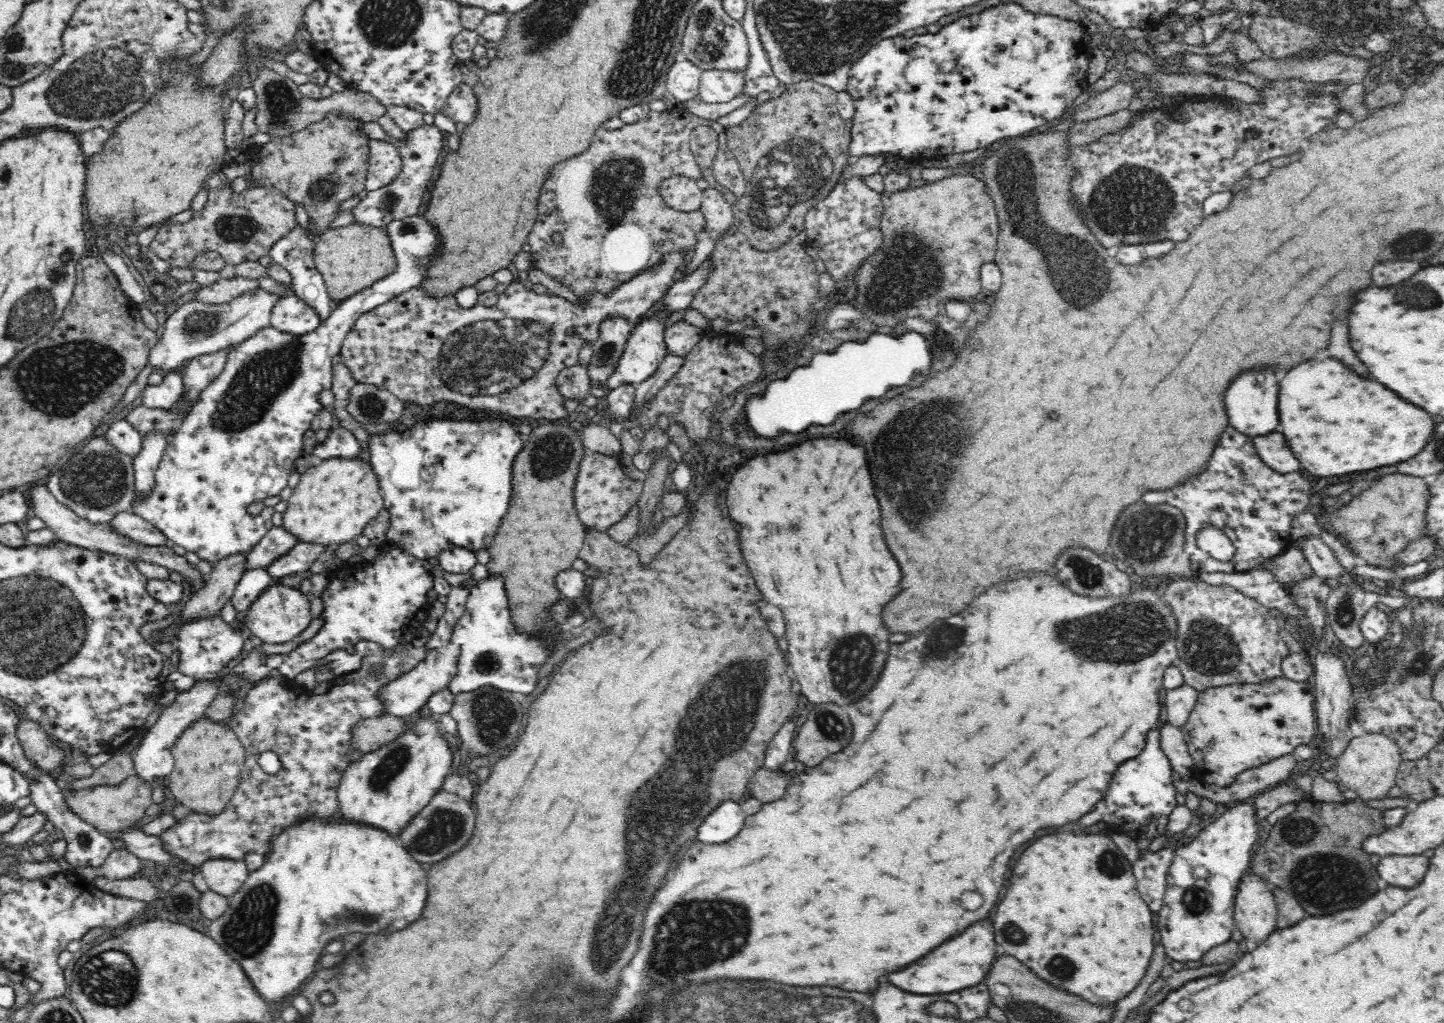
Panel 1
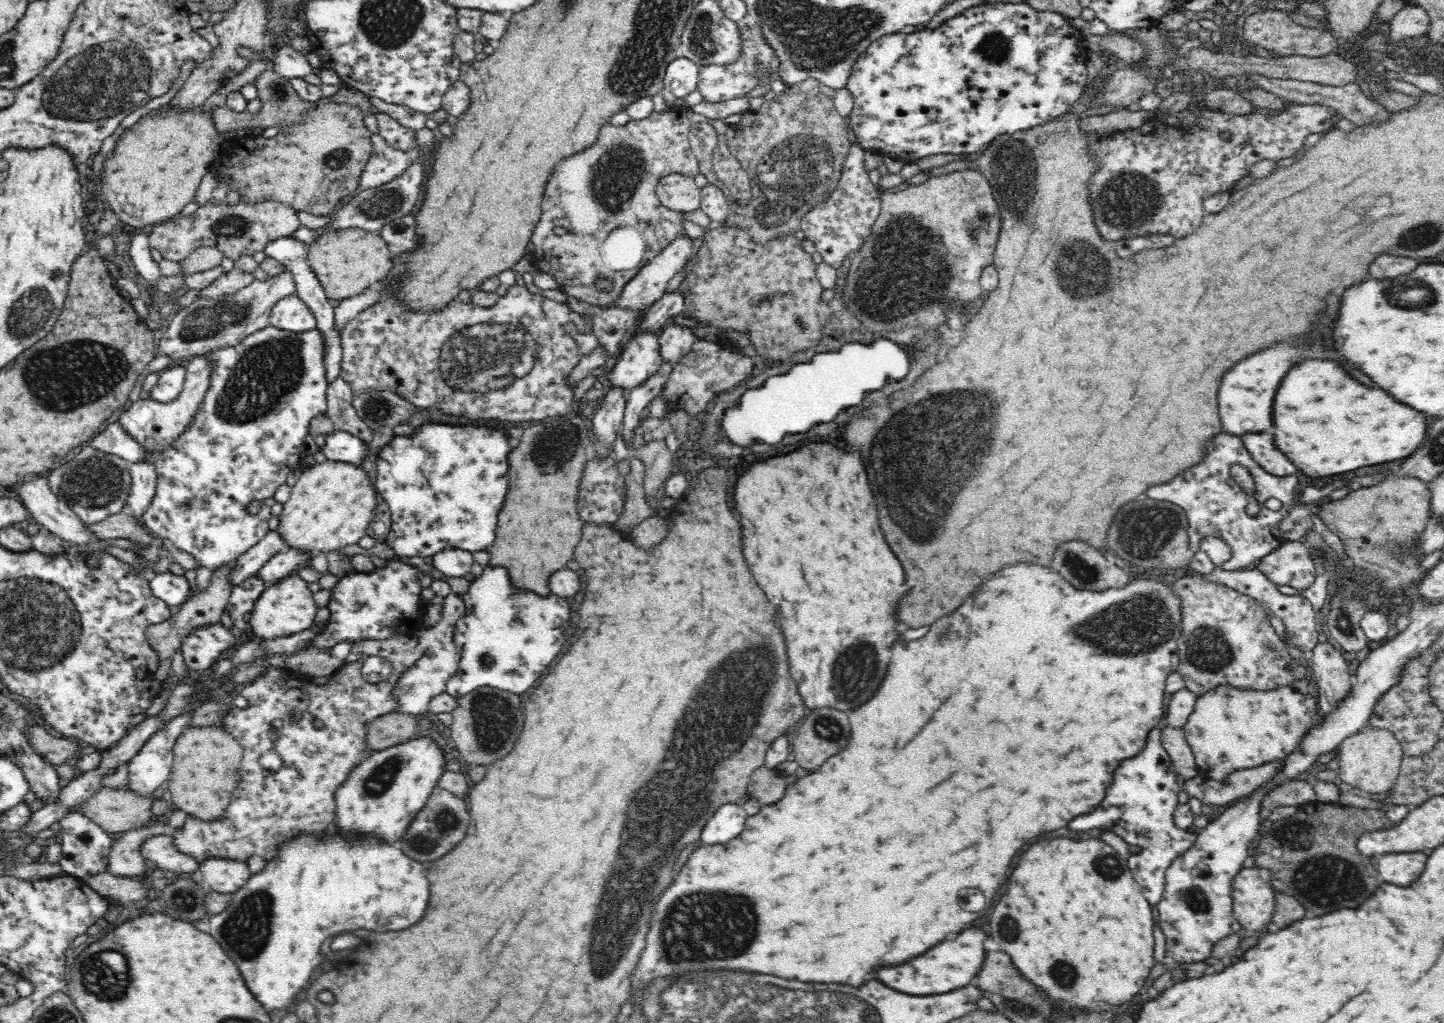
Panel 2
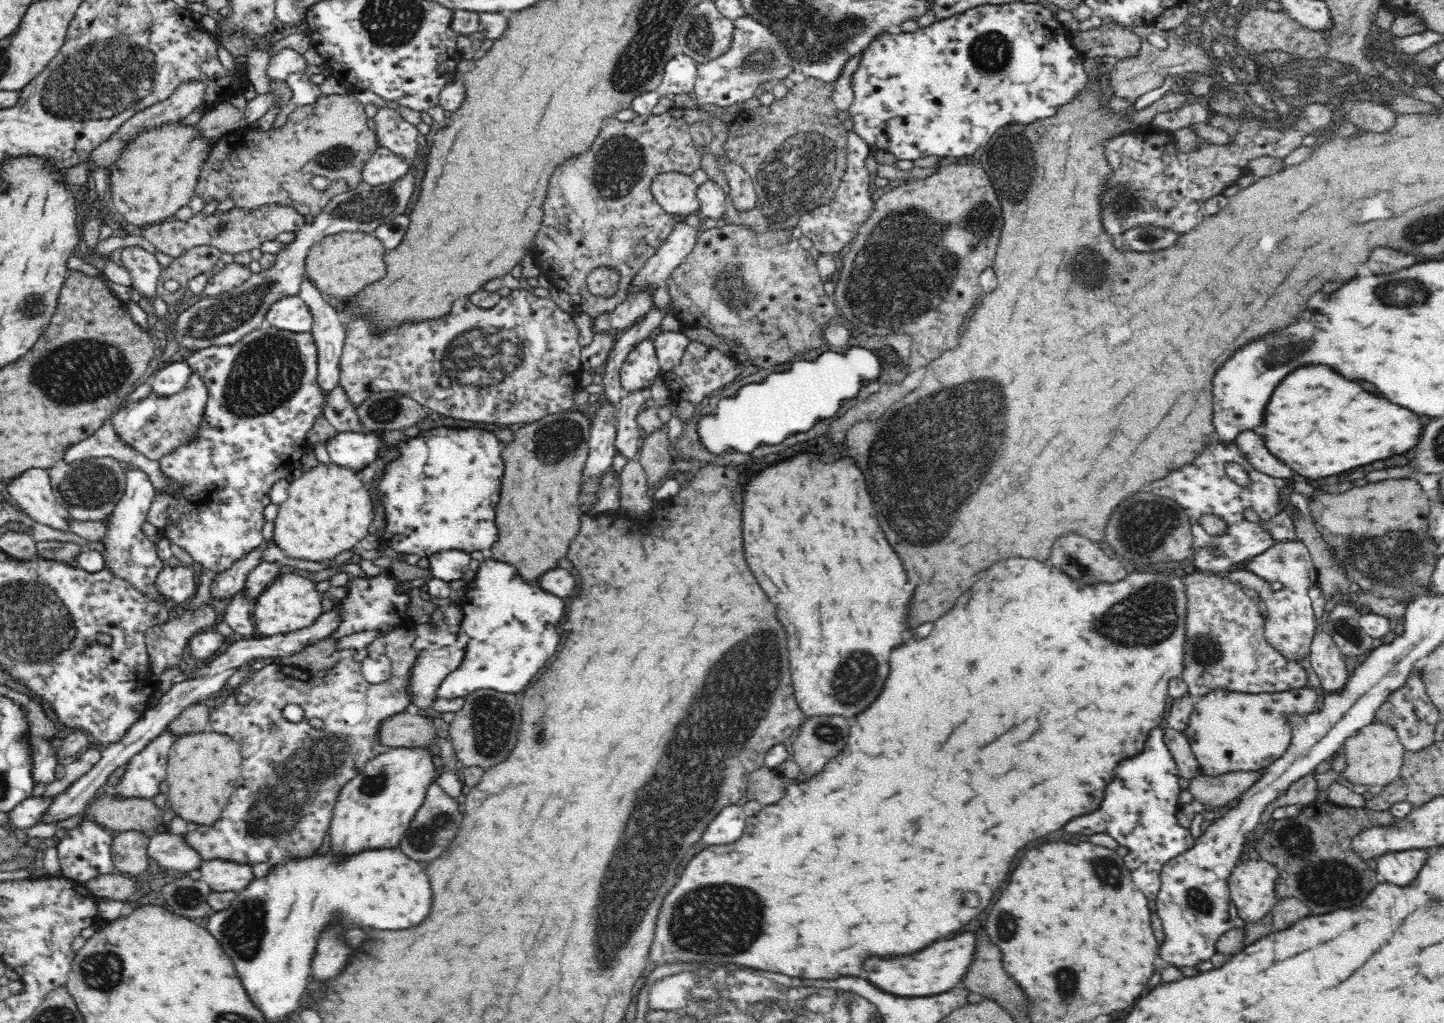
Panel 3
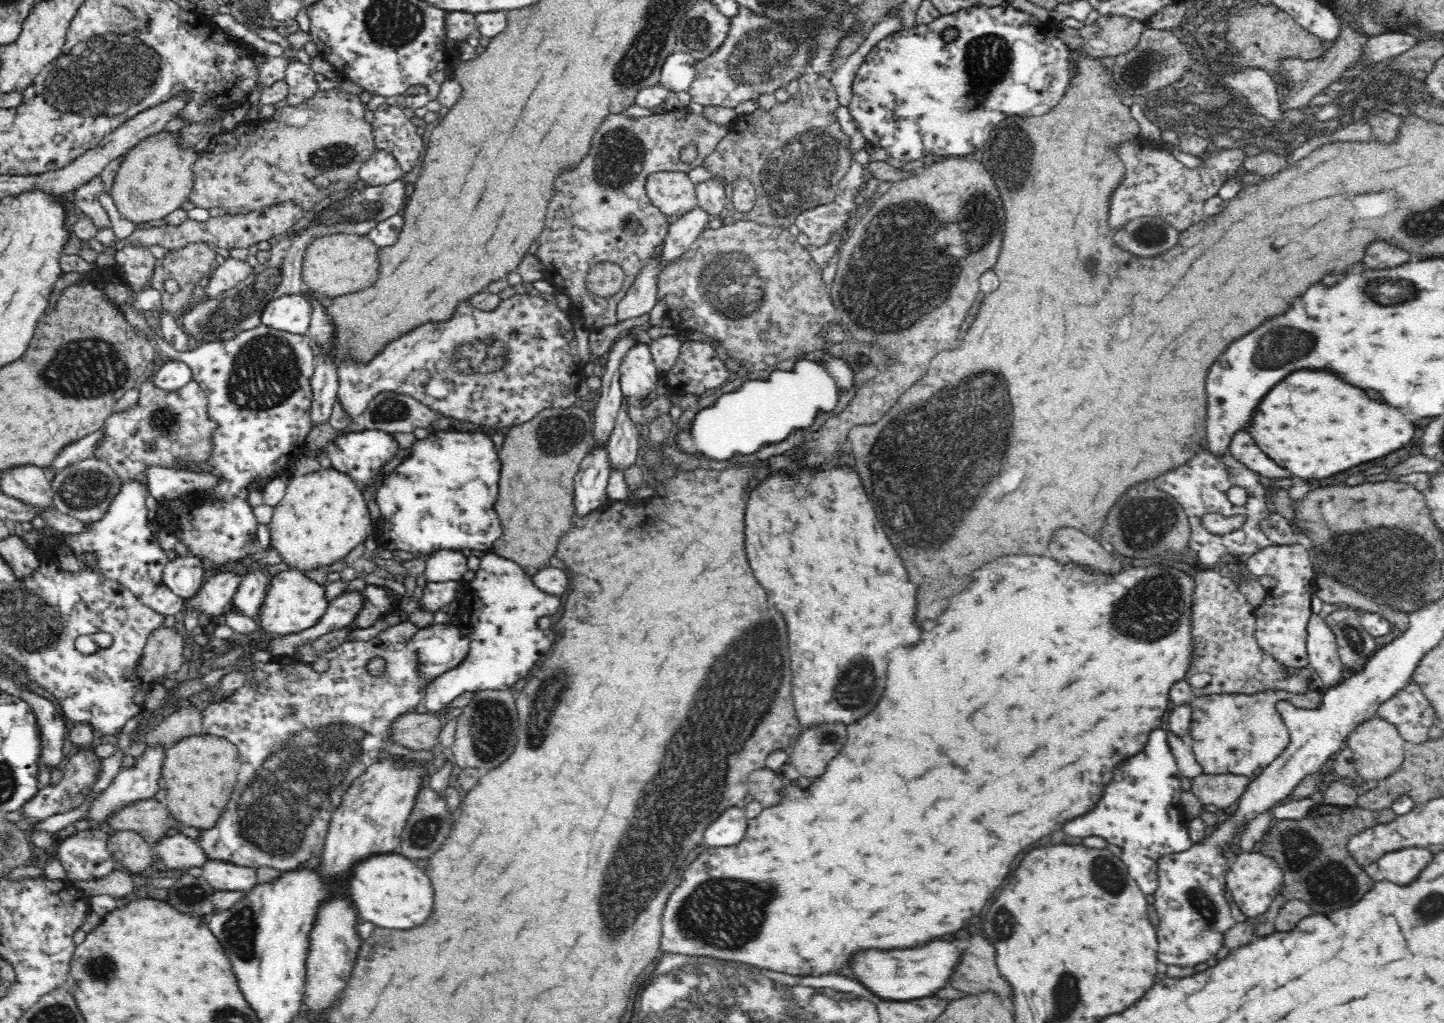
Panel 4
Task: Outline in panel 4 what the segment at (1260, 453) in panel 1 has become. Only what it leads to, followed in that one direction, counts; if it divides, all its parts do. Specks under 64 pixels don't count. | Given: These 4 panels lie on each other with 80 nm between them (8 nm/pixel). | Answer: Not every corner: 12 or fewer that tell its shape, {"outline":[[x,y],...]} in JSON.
{"outline":[[1242,430],[1232,434],[1234,460],[1266,478],[1286,476],[1270,458],[1248,442]]}

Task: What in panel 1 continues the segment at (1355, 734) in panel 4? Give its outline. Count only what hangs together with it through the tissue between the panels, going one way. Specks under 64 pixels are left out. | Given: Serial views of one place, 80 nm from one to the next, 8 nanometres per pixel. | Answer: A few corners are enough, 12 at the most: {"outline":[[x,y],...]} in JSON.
{"outline":[[1352,737],[1332,766],[1343,789],[1388,796],[1402,761],[1395,739]]}

